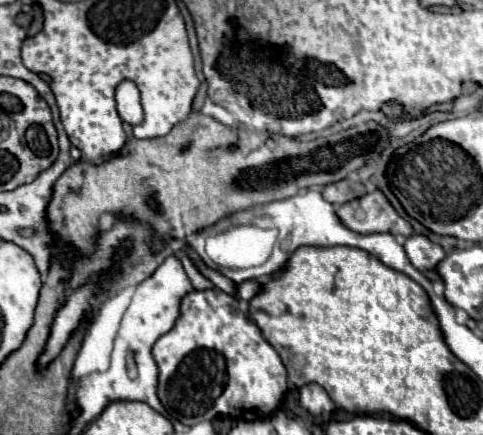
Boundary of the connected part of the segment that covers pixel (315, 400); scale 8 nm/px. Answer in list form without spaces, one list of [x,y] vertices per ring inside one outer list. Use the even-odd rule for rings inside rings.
[[[309,383],[309,385],[303,385],[299,389],[299,403],[311,415],[321,415],[321,413],[329,413],[329,411],[337,409],[335,403],[325,393],[325,389],[321,385],[317,385],[317,383]]]

